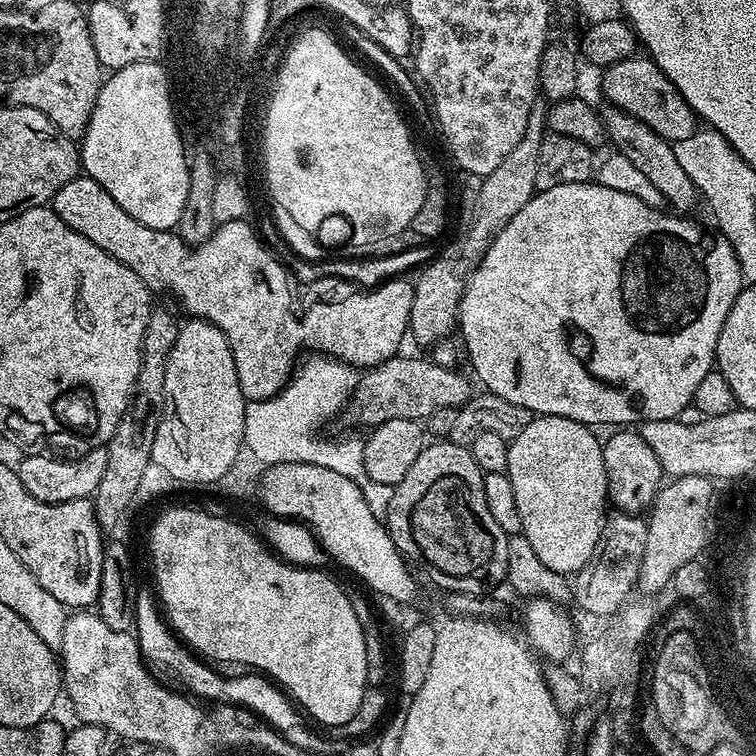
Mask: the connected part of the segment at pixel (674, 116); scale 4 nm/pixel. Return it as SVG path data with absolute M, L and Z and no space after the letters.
M644 54L631 56L617 64L610 64L603 69L604 96L607 103L614 108L621 108L626 114L638 118L654 130L662 139L675 142L682 138L690 138L698 130L698 117L696 111L678 94L674 82L662 74L662 70L651 58Z

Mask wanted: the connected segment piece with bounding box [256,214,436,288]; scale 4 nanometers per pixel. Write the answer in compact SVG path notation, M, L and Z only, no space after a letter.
M266 214L262 217L260 222L256 224L256 228L260 238L271 249L273 255L285 268L288 269L289 275L296 281L296 279L304 284L312 284L325 278L325 276L332 276L334 278L342 278L350 282L356 283L356 286L362 288L373 288L377 284L383 283L387 279L404 274L404 271L414 267L418 268L429 262L429 260L436 254L435 249L431 249L428 244L420 246L419 248L410 249L403 253L390 255L384 258L349 258L350 260L313 260L303 258L293 251L286 239L284 239L278 231L278 227L271 215Z

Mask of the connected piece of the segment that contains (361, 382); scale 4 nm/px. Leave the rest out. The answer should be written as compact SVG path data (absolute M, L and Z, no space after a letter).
M397 354L384 364L369 368L356 381L356 389L346 405L347 415L352 415L356 424L365 424L368 430L391 419L404 418L427 421L434 410L461 408L474 395L473 381L456 368L438 366L431 358L419 360L416 356Z

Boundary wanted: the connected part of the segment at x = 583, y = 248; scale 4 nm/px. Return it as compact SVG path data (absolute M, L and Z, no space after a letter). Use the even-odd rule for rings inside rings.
M599 182L567 184L554 186L545 192L537 191L532 200L526 202L526 206L522 206L522 210L518 210L518 214L514 214L514 218L510 218L510 222L506 222L503 230L492 239L482 262L469 276L462 294L458 336L466 360L468 358L476 371L475 379L480 379L485 384L483 387L498 398L506 398L506 402L514 402L514 406L526 406L526 410L537 416L561 416L589 426L639 426L646 422L677 419L680 411L691 405L698 382L714 371L722 322L726 322L726 314L730 314L734 298L738 298L740 289L746 284L728 239L715 231L707 232L702 225L688 219L692 218L651 208L642 202L642 198L622 194L622 190L610 190L610 186L602 186Z

